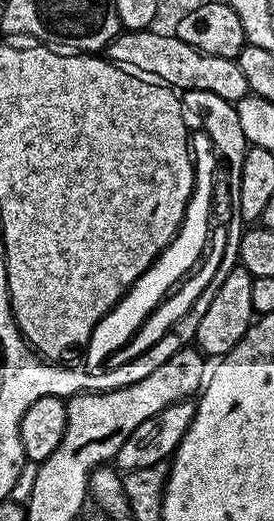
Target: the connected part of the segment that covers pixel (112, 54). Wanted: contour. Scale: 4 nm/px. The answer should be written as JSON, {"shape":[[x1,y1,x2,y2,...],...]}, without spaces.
{"shape":[[152,30,128,31,110,41,107,48,109,62,126,68,146,79,152,79,178,92,206,91,223,97,227,102,237,104,250,94,243,69,239,69,236,59,211,57,183,41,177,34,163,37]]}

